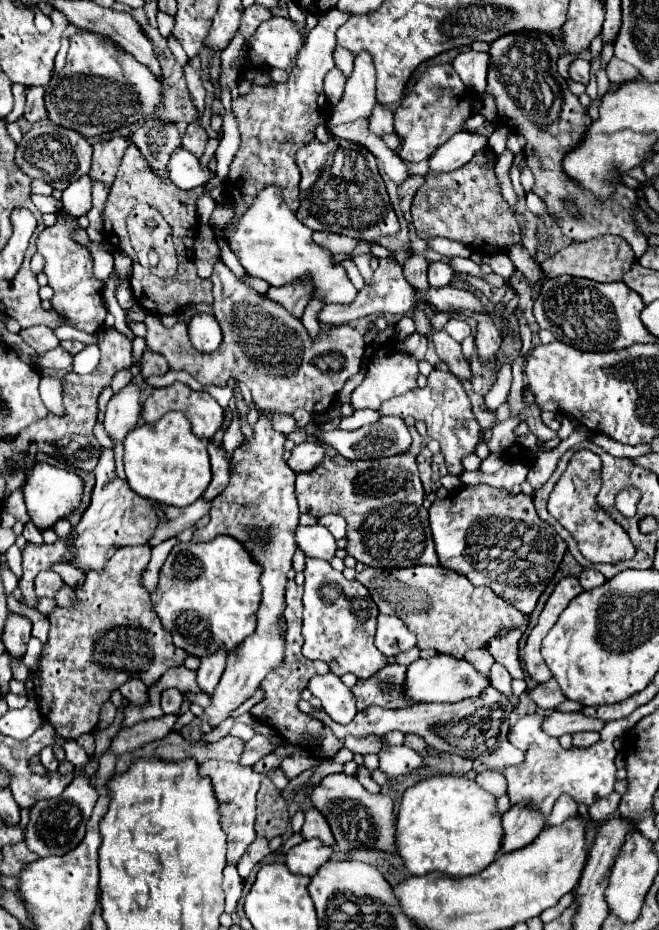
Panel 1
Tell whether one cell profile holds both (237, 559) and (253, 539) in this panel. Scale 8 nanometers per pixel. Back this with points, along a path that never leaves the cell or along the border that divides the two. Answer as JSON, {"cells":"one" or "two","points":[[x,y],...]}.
{"cells":"two","points":[[222,535],[231,536],[238,540],[245,548],[245,551],[256,561],[256,564],[262,567],[261,574]]}

